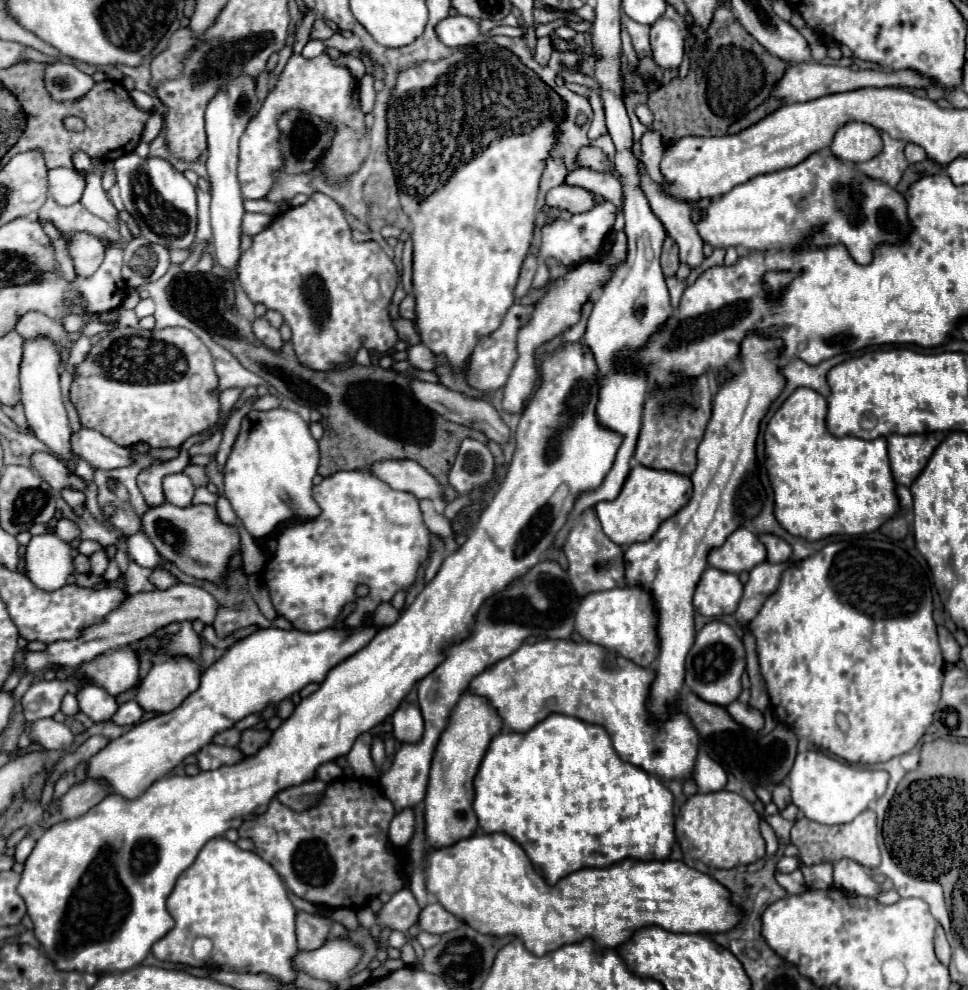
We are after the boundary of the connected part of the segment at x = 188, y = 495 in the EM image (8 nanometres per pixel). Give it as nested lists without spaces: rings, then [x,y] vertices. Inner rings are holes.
[[[182,472],[164,476],[164,496],[166,496],[166,502],[174,506],[188,506],[194,496],[192,480]]]

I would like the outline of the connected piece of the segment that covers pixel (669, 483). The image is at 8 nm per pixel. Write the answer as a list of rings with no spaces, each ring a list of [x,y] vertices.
[[[638,464],[628,474],[620,496],[612,502],[596,504],[594,510],[602,522],[606,536],[620,546],[624,546],[624,544],[630,546],[634,542],[646,542],[664,520],[668,520],[682,506],[688,504],[690,494],[692,494],[692,482],[688,476],[668,472],[668,470],[644,468]]]

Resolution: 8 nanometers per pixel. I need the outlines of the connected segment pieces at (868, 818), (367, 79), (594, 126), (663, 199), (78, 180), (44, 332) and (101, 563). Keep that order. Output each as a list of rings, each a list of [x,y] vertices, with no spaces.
[[[864,810],[852,822],[834,824],[834,826],[818,824],[802,816],[792,826],[792,844],[800,850],[800,858],[804,866],[832,862],[840,858],[850,858],[862,864],[864,868],[876,868],[880,864],[880,850],[876,842],[876,814],[872,810]]]
[[[364,76],[358,82],[358,96],[360,96],[360,108],[364,112],[372,110],[372,100],[374,100],[374,86],[372,86],[372,76]]]
[[[572,84],[570,88],[572,88],[574,92],[580,92],[580,94],[588,96],[590,102],[592,102],[594,118],[592,118],[592,124],[590,124],[590,132],[588,132],[588,136],[590,136],[592,140],[596,140],[596,138],[608,134],[608,132],[606,132],[608,128],[606,128],[606,122],[604,122],[604,106],[602,106],[602,100],[600,100],[598,92],[594,92],[592,88],[586,88],[586,86],[578,86],[578,84]]]
[[[642,178],[642,188],[648,196],[652,212],[660,218],[672,240],[680,248],[680,264],[688,264],[690,268],[698,268],[704,260],[702,254],[702,238],[698,236],[694,222],[692,222],[692,210],[694,208],[706,208],[711,202],[711,198],[701,199],[693,204],[688,202],[678,202],[672,200],[672,196],[666,196],[656,182],[650,178]]]
[[[54,168],[48,172],[48,196],[58,204],[74,204],[84,192],[84,174],[68,168]]]
[[[26,312],[18,324],[16,324],[16,332],[24,338],[24,340],[34,340],[34,338],[50,338],[54,342],[54,346],[58,348],[58,352],[70,352],[72,350],[72,342],[68,340],[68,332],[62,326],[60,320],[50,318],[42,312]]]
[[[104,548],[96,550],[96,552],[90,556],[90,574],[102,576],[102,574],[106,572],[108,564],[110,564],[110,558],[106,556],[106,550],[104,550]]]

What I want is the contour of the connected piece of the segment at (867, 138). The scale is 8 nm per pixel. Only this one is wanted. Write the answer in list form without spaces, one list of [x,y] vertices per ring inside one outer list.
[[[848,122],[836,130],[830,152],[846,162],[864,162],[880,152],[880,132],[862,122]]]

